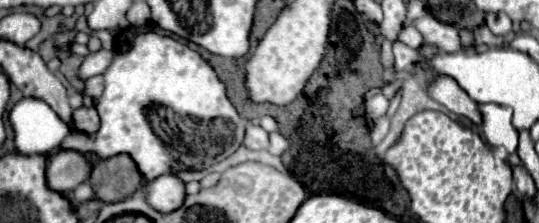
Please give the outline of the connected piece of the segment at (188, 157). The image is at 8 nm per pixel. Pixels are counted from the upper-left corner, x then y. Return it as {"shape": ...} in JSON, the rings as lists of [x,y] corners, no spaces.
{"shape":[[[156,31],[138,33],[134,45],[126,53],[114,53],[110,67],[104,71],[104,93],[98,99],[96,109],[100,113],[98,133],[94,137],[68,135],[60,147],[80,153],[92,151],[104,159],[128,153],[136,161],[146,181],[152,181],[164,173],[206,169],[230,157],[242,145],[246,131],[246,119],[238,115],[226,97],[224,83],[218,79],[216,71],[200,57],[200,53]]]}

